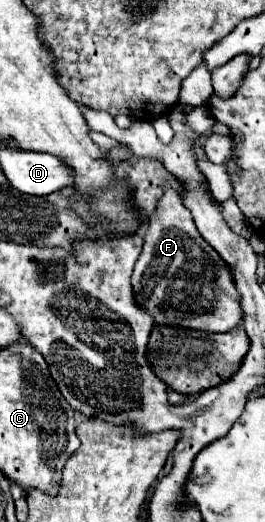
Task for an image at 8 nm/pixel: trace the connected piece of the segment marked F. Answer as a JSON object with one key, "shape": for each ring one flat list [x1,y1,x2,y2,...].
{"shape":[[172,187,164,191,144,241,142,255,134,265,132,287,136,301,148,307,156,325,224,333,242,321,240,293,232,281,232,269,228,269,216,249,200,237,190,211]]}

